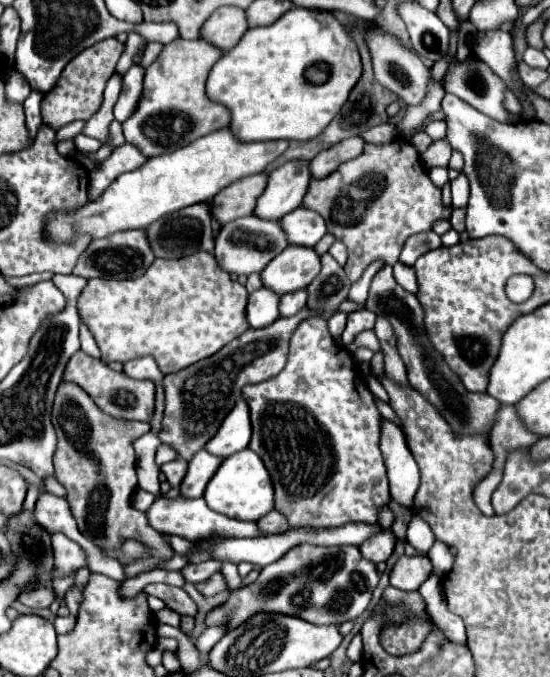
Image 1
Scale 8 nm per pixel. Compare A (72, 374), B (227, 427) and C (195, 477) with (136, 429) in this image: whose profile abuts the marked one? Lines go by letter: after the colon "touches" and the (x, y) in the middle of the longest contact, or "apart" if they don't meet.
A: touches (100, 407)
B: apart
C: apart

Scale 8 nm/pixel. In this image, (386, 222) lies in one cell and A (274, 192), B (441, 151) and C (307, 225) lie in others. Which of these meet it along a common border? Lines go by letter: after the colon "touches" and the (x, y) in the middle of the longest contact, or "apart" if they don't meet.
A: touches (306, 190)
B: touches (421, 162)
C: touches (318, 213)

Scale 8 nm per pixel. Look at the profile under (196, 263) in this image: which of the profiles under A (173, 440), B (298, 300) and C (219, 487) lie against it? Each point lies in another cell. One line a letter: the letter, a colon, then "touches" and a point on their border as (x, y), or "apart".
A: touches (208, 356)
B: apart
C: apart

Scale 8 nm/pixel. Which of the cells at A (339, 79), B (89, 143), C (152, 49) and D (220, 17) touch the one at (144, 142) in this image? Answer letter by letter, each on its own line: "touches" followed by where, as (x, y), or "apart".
A: touches (211, 99)
B: apart
C: touches (156, 56)
D: touches (211, 44)

